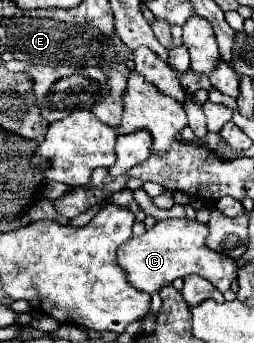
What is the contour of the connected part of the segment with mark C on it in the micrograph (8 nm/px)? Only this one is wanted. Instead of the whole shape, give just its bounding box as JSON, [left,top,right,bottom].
[117,218,237,294]

